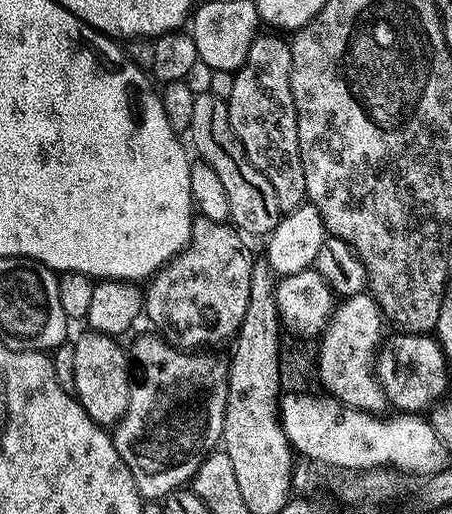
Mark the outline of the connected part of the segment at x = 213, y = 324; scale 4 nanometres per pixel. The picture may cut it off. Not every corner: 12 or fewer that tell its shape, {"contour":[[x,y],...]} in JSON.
{"contour":[[203,215],[148,281],[144,315],[185,346],[236,333],[255,263]]}

